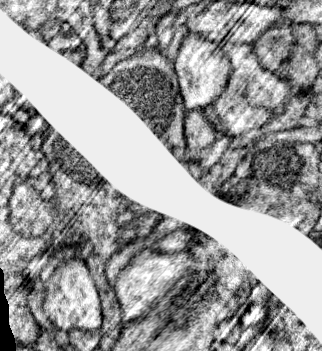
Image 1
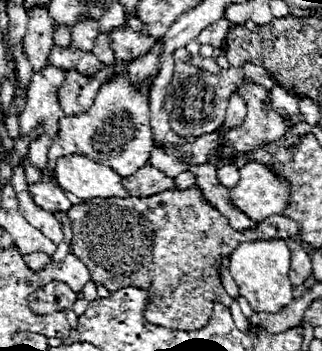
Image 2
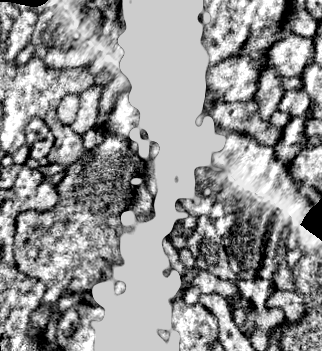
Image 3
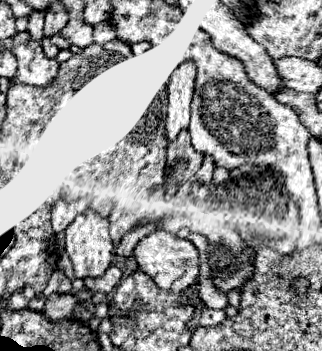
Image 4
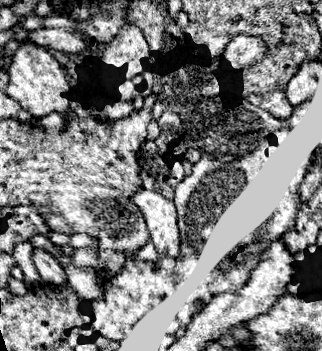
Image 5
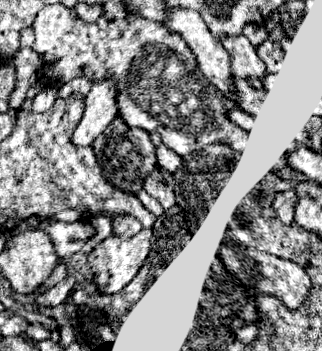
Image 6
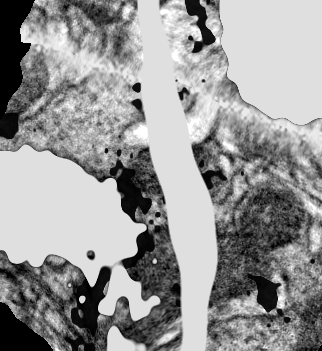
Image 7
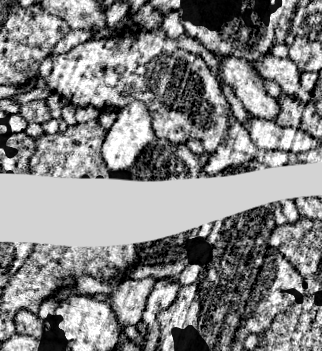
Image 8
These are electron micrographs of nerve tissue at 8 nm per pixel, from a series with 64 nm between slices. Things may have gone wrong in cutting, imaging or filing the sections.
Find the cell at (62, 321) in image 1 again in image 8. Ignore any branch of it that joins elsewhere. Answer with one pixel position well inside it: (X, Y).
(87, 325)

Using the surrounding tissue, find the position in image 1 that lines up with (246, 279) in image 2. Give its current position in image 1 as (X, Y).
(68, 279)

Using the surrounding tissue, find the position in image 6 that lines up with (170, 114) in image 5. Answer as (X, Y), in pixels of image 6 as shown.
(169, 207)

